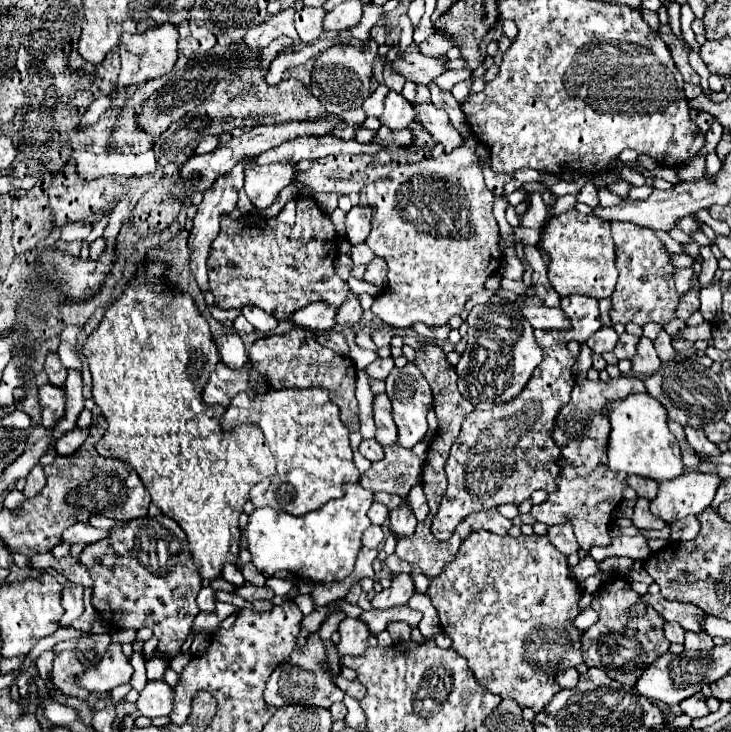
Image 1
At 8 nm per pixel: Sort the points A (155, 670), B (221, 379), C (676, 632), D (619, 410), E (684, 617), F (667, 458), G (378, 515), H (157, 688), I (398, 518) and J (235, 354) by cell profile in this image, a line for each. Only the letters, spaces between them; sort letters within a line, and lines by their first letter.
A
B
C
D F
E
G
H
I
J

